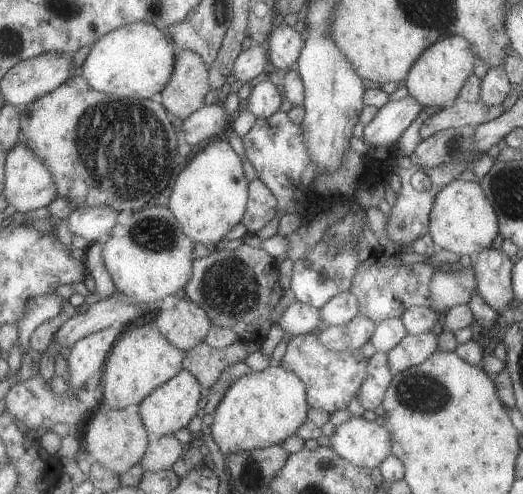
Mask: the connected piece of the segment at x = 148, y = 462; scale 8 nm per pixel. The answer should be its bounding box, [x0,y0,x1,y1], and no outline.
[141,435,187,472]

